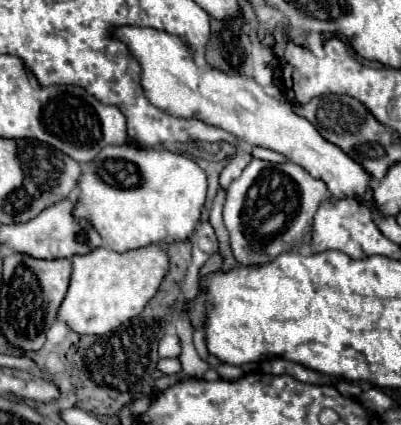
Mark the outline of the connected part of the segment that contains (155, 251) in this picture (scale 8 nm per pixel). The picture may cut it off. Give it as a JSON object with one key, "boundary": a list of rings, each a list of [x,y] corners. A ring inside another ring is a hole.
{"boundary":[[[149,245],[127,253],[115,253],[99,247],[87,255],[73,257],[71,263],[71,283],[59,307],[57,319],[79,335],[105,335],[143,311],[167,273],[169,257],[159,245]]]}

